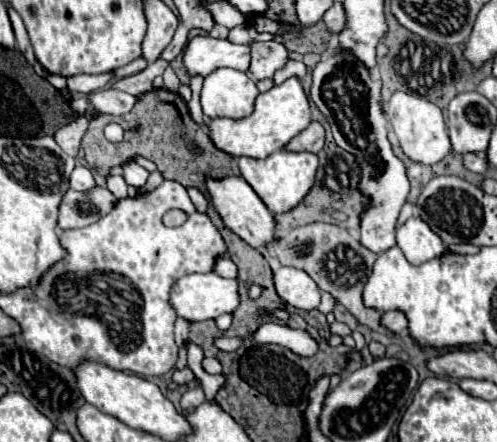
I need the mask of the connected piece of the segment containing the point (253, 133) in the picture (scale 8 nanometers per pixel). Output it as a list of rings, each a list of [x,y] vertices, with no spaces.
[[[289,78],[283,84],[273,86],[271,90],[259,94],[251,116],[241,120],[215,118],[215,120],[209,120],[205,128],[215,148],[225,154],[231,154],[235,158],[241,158],[241,156],[269,158],[275,150],[285,148],[291,138],[303,132],[309,126],[309,122],[311,122],[311,110],[309,110],[307,96],[301,88],[301,82],[297,78]]]

